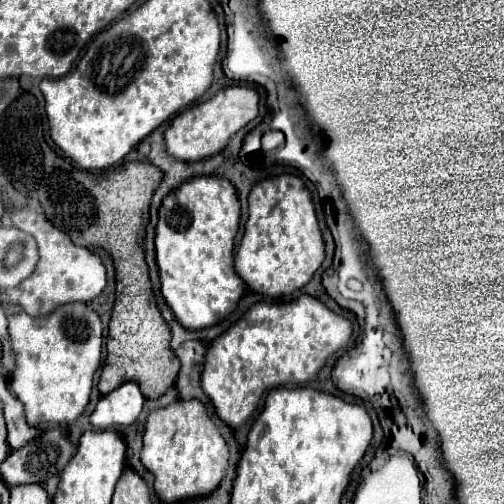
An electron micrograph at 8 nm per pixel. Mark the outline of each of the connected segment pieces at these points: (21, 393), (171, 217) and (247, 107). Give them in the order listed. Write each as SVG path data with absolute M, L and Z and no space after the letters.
M86 303L58 307L48 319L32 319L26 313L8 315L8 329L16 351L16 369L10 391L24 405L28 425L60 425L78 419L90 401L92 379L102 357L102 323Z
M218 175L184 181L164 197L156 225L156 263L162 295L186 329L212 327L228 317L242 293L244 281L232 267L240 203L234 185Z
M224 87L204 103L192 105L178 113L164 133L166 149L180 161L200 161L220 153L228 139L258 115L258 93L250 87Z

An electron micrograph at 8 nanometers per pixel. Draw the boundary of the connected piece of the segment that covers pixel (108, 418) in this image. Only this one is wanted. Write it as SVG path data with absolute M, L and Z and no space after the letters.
M128 381L98 401L94 413L90 415L90 421L96 429L132 425L138 419L142 405L144 395L140 393L140 387L134 381Z

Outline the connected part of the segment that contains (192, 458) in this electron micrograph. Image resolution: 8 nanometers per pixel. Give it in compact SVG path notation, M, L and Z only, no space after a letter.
M198 399L176 401L148 415L140 461L154 473L154 489L158 497L172 503L210 495L218 487L228 467L228 445Z

